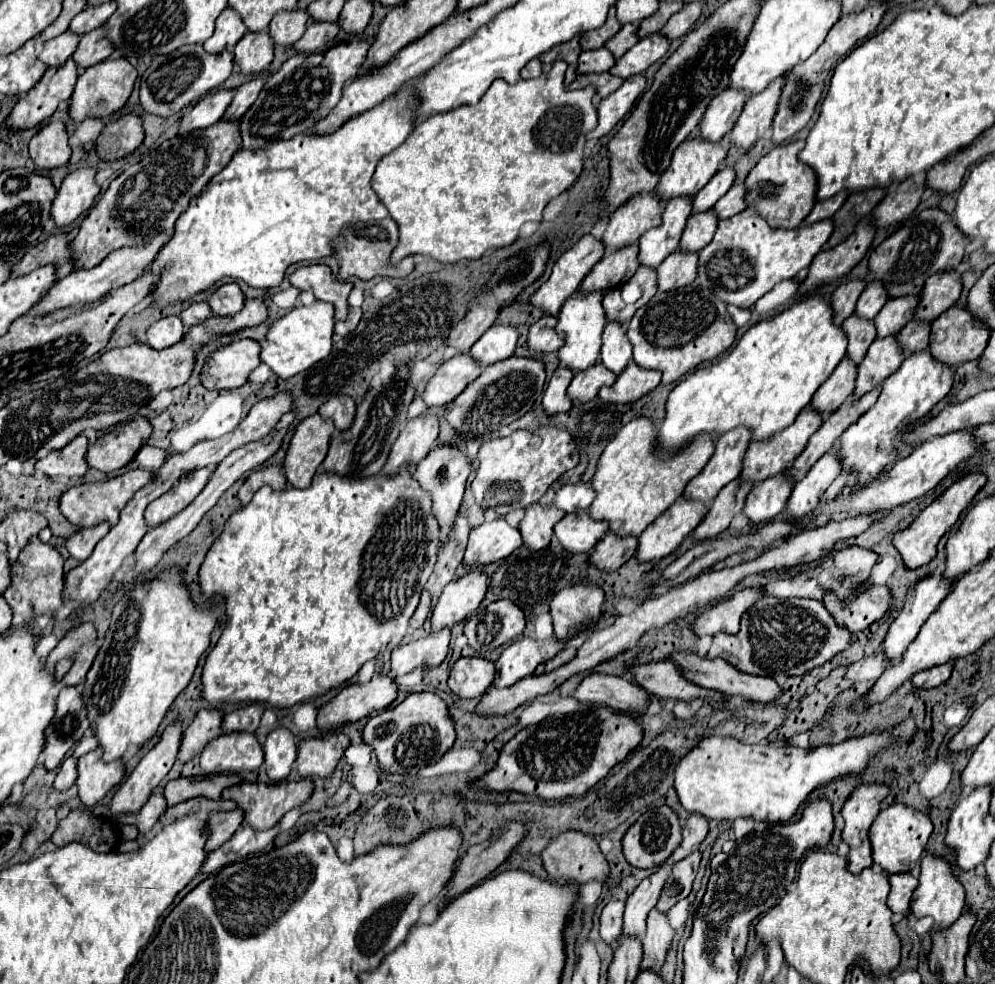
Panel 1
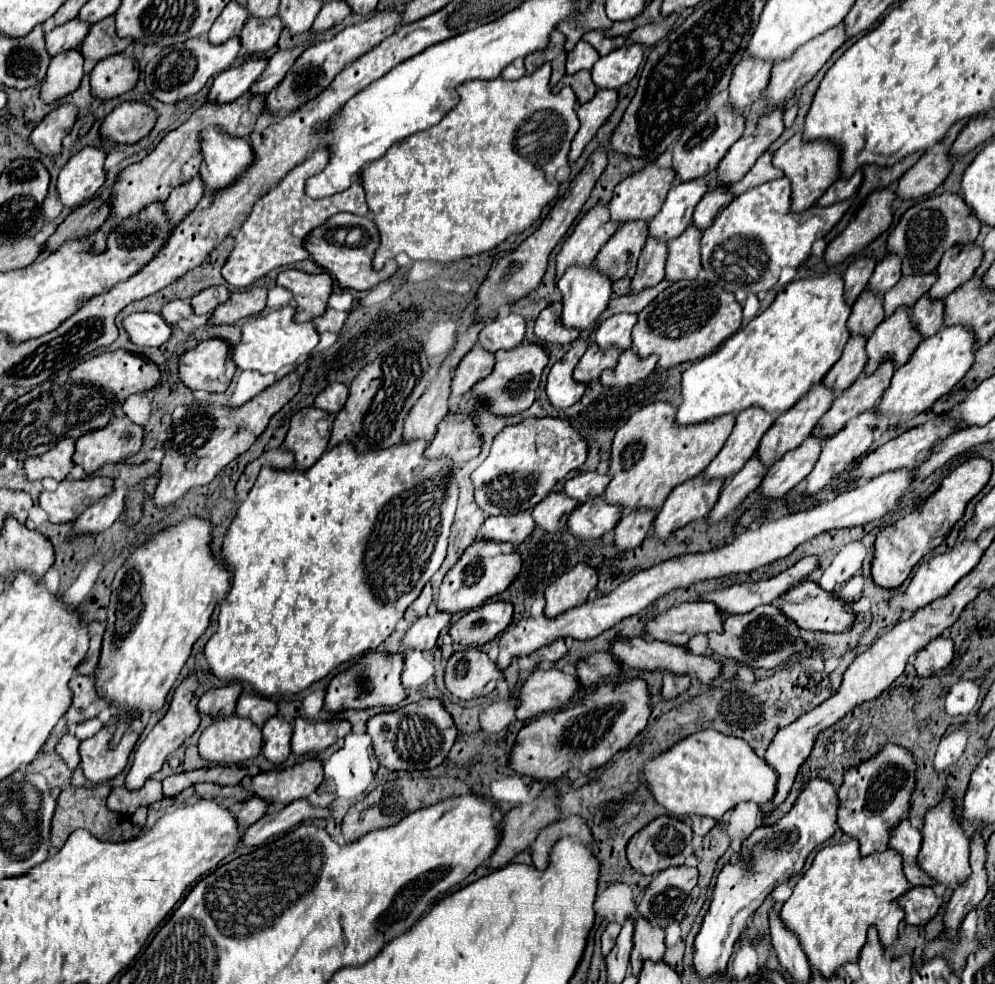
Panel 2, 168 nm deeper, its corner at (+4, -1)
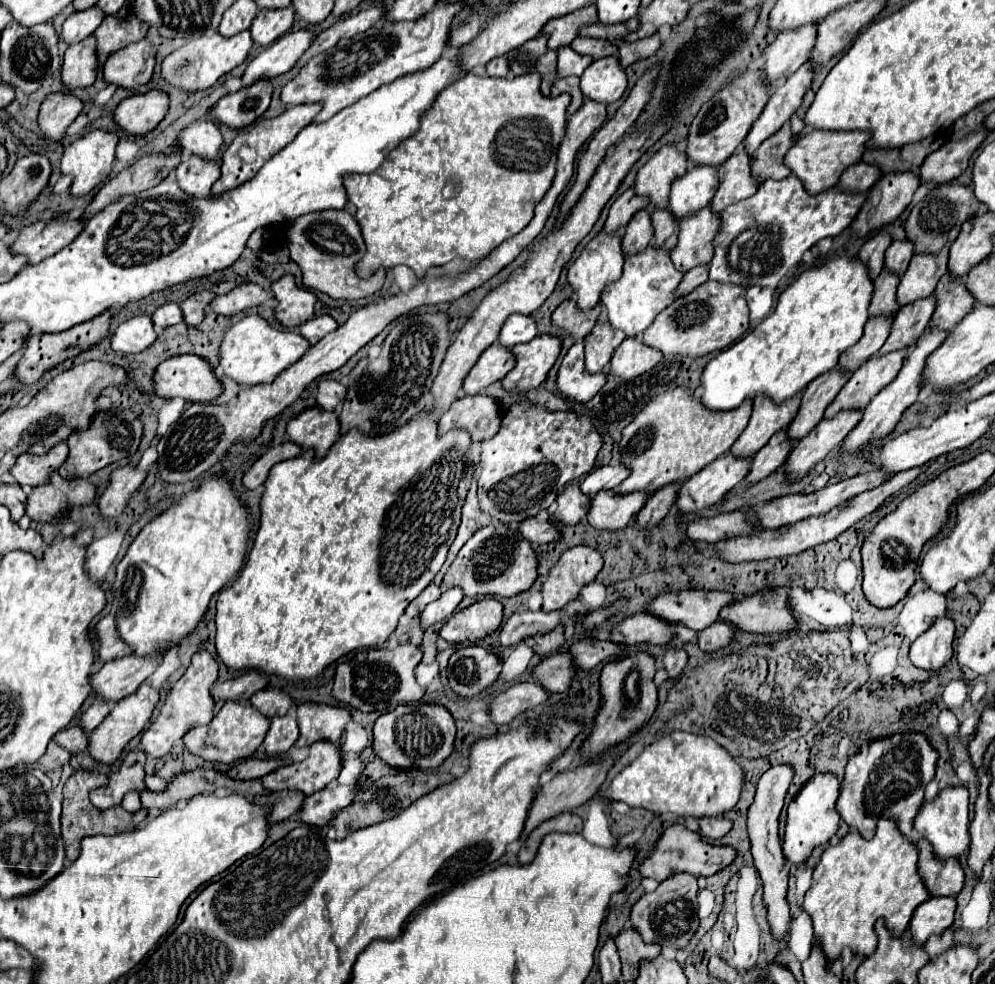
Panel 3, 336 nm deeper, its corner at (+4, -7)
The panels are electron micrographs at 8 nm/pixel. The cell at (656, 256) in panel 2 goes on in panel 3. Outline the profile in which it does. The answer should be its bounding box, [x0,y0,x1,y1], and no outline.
[651,210,677,254]

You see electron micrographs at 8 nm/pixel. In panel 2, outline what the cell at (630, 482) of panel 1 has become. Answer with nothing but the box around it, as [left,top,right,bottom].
[605,402,735,512]

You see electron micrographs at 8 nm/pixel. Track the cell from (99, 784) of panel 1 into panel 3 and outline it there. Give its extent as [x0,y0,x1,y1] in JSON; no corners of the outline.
[89,684,159,764]

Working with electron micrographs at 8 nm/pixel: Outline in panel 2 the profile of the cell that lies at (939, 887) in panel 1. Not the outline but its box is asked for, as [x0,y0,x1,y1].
[919,798,969,888]

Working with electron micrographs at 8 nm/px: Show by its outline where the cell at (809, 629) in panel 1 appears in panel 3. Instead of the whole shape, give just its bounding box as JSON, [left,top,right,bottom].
[699,620,739,654]

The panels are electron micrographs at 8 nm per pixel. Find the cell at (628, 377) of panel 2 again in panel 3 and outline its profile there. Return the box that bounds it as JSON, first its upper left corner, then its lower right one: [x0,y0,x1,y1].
[609,338,661,378]

